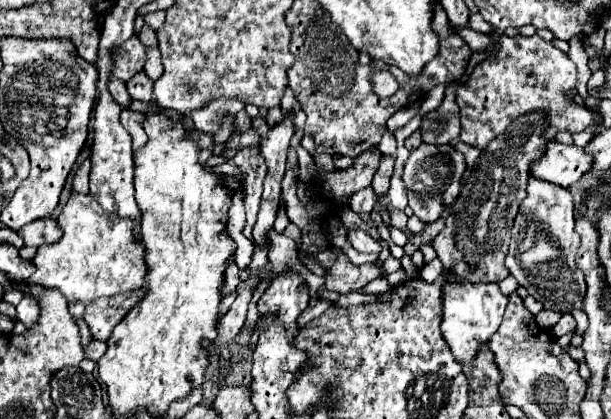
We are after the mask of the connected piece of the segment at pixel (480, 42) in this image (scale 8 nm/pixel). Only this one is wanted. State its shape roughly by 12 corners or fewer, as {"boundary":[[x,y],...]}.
{"boundary":[[458,30],[472,54],[488,52],[490,36]]}

